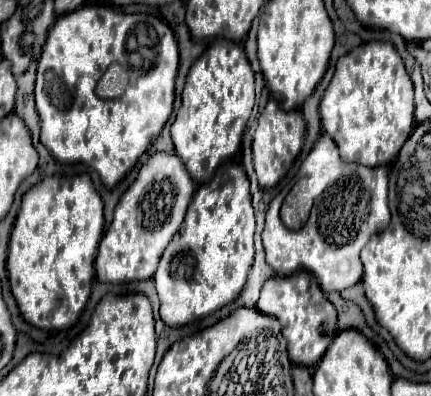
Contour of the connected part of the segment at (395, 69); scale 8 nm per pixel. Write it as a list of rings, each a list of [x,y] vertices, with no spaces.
[[[367,42],[367,44],[353,48],[349,54],[345,54],[337,64],[335,76],[329,82],[325,96],[321,100],[321,106],[319,106],[323,130],[337,144],[341,160],[359,162],[371,168],[385,166],[395,160],[401,146],[405,144],[405,140],[411,136],[415,128],[413,108],[415,108],[413,106],[413,82],[405,70],[401,56],[397,54],[391,42]]]

